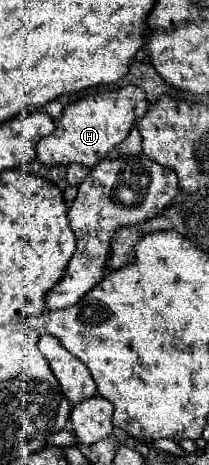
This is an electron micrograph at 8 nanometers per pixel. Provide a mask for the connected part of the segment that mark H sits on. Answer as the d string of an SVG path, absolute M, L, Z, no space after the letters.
M125 86L105 96L85 96L77 104L67 106L61 120L57 122L55 132L45 136L37 144L37 160L43 166L77 162L87 168L93 168L99 160L107 156L109 150L113 150L127 138L127 134L133 130L137 120L145 116L145 112L147 112L145 92L137 86Z

